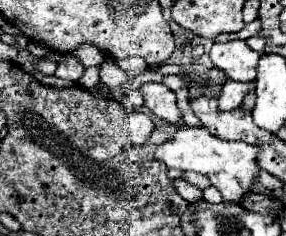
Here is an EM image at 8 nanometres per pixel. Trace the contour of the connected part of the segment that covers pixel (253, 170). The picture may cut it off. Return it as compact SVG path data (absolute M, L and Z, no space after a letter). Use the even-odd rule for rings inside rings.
M179 121L177 131L161 145L157 145L155 149L155 159L163 161L167 165L167 169L181 169L181 171L195 171L205 175L213 187L217 187L223 195L225 203L239 203L239 199L249 193L251 183L255 181L255 175L259 171L255 157L259 153L257 147L243 143L243 141L223 141L217 139L213 135L209 135L209 131L205 131L205 127L191 127L183 121Z

